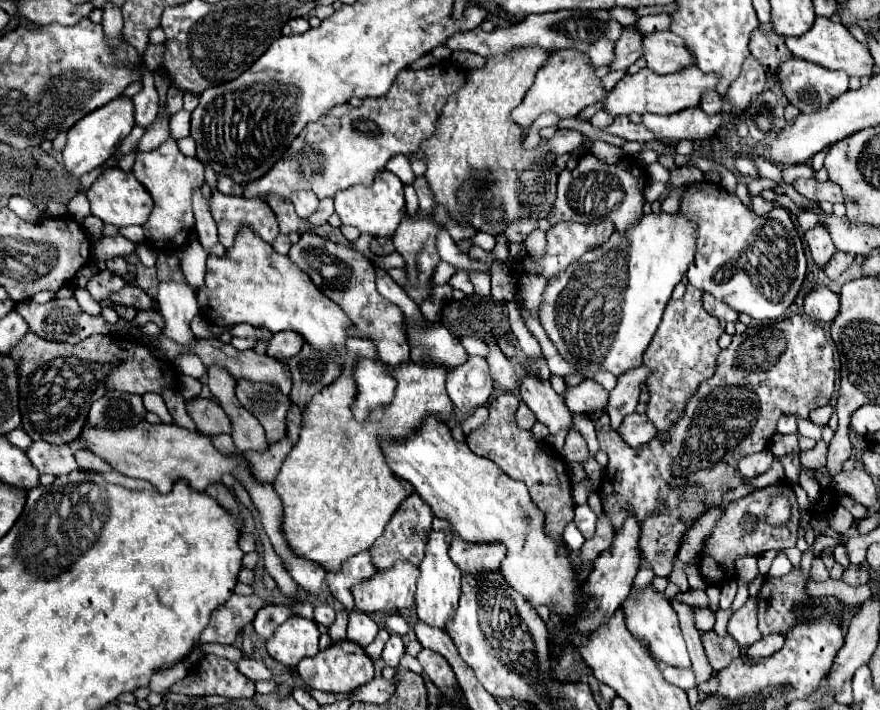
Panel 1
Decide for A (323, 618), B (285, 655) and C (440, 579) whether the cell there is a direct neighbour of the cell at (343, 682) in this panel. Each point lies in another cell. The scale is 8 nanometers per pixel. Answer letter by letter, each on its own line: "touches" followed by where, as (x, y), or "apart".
A: apart
B: touches (305, 657)
C: apart

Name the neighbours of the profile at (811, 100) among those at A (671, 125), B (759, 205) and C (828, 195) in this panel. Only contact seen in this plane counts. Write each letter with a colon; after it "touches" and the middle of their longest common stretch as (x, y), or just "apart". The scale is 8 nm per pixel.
A: apart
B: apart
C: apart

